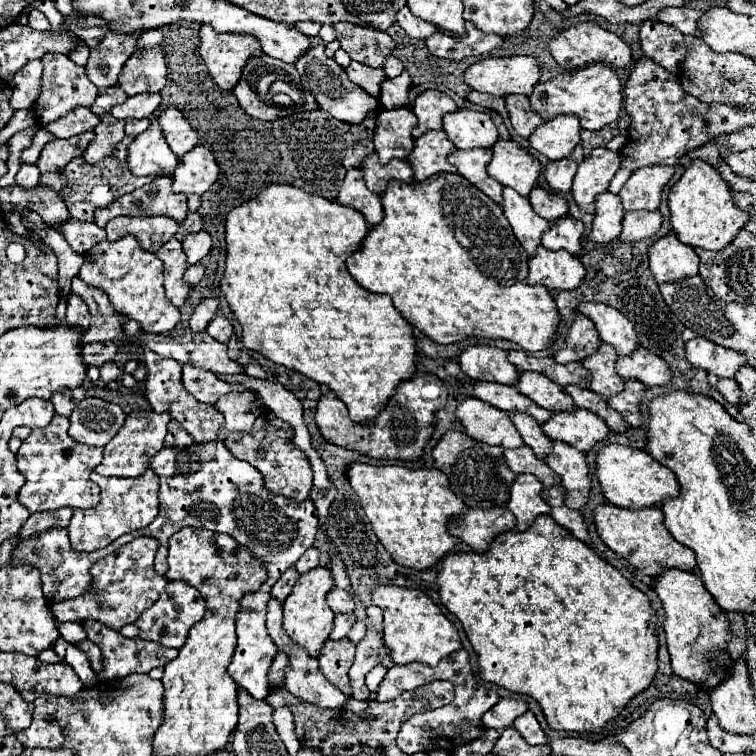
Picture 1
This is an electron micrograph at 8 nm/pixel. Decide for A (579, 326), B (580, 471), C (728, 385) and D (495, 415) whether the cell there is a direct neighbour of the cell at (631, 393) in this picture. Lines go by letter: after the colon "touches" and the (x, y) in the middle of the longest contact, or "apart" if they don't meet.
A: apart
B: apart
C: apart
D: apart

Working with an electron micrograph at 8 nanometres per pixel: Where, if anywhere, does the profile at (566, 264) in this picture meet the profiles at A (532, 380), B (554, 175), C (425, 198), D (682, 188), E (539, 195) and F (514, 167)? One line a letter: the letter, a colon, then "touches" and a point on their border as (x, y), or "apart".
A: apart
B: apart
C: touches (534, 284)
D: apart
E: apart
F: apart

